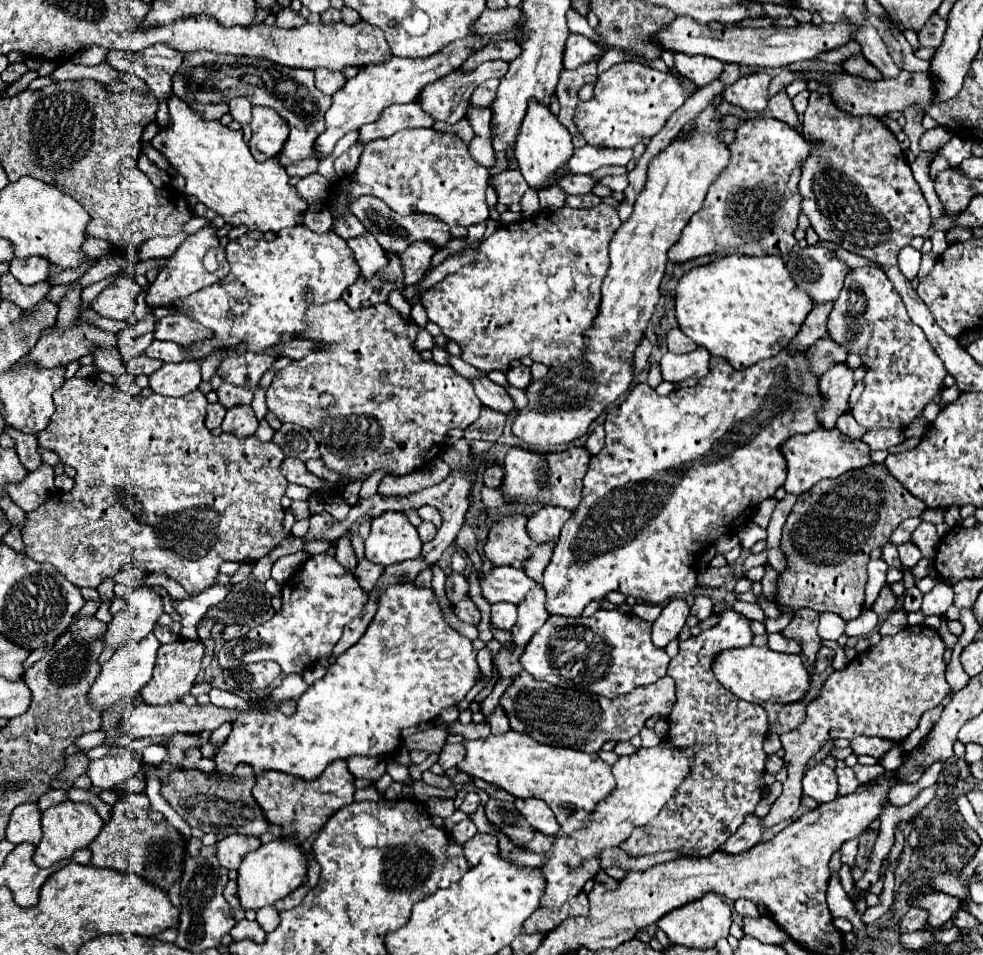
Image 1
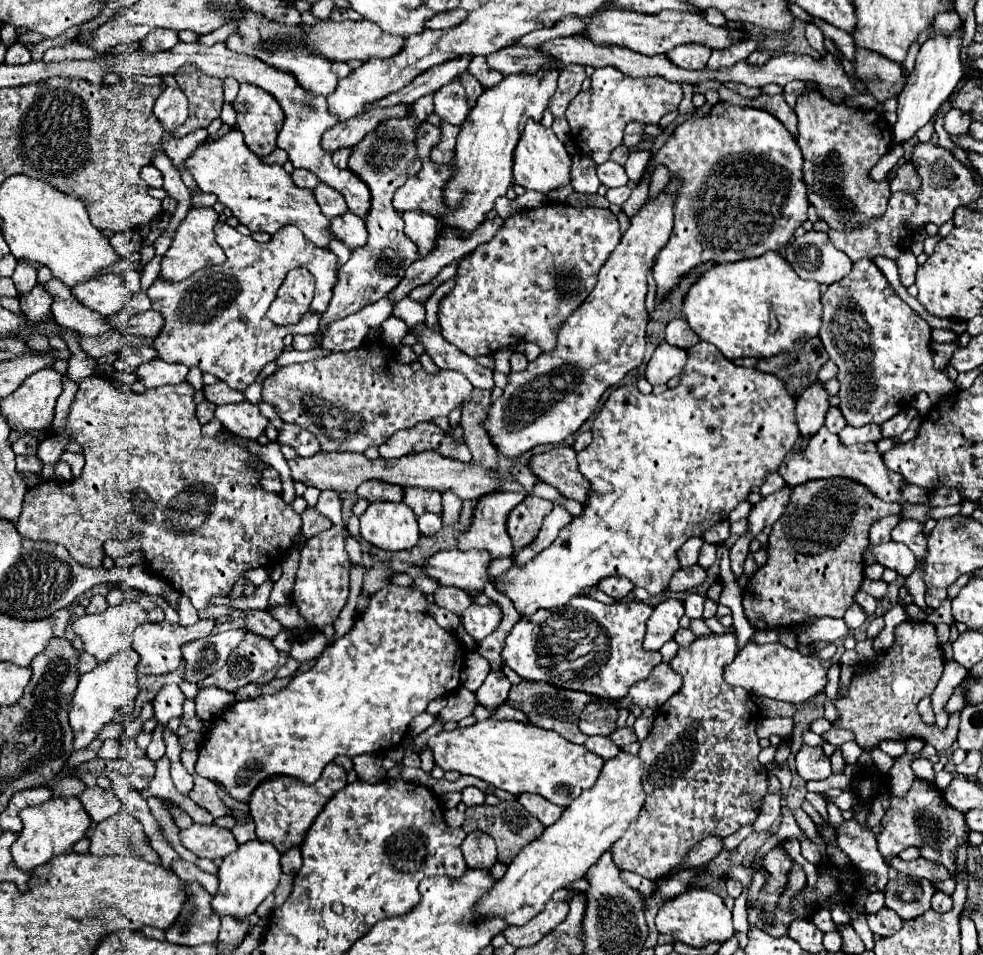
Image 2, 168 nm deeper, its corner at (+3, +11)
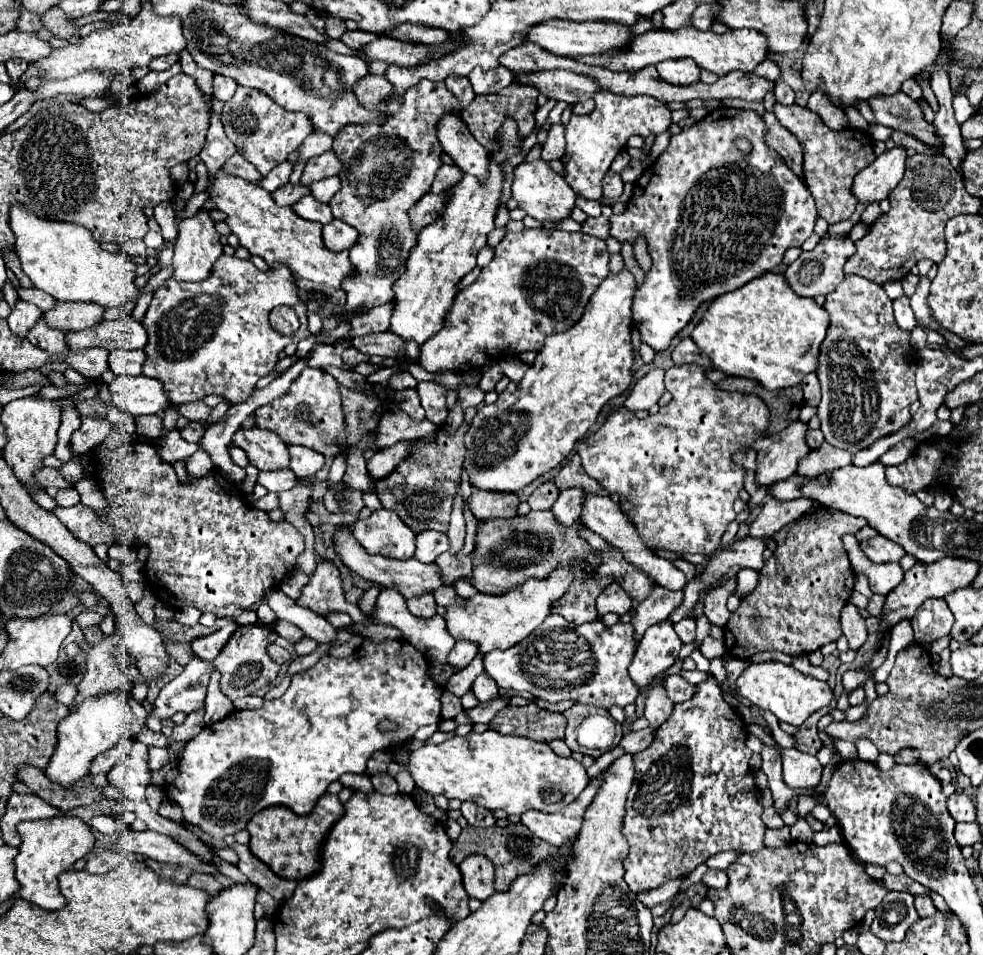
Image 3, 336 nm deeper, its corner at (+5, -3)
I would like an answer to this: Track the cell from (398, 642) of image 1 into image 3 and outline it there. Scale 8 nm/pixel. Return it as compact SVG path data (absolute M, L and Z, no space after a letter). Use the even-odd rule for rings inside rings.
M386 640L386 642L380 642L380 644L374 644L374 642L364 642L360 646L360 652L356 650L352 656L348 658L332 658L332 656L322 656L318 660L318 664L314 664L312 668L308 668L306 672L300 672L300 674L294 674L292 676L292 684L290 688L276 700L270 700L270 702L264 702L260 708L256 710L234 710L230 712L226 718L214 722L214 724L208 724L202 728L202 732L190 740L184 748L184 754L182 758L178 760L178 776L164 786L166 790L166 796L170 802L178 804L182 808L182 816L184 816L184 822L200 828L202 832L210 834L212 838L224 838L228 834L236 834L240 830L246 828L248 820L258 814L260 810L264 808L270 808L270 806L286 806L290 808L294 814L310 814L316 800L328 790L328 786L338 780L342 774L346 772L352 772L352 774L364 774L366 772L366 762L370 758L372 752L376 750L386 750L390 744L394 742L406 742L414 736L414 732L420 728L420 726L426 726L426 724L438 724L442 718L440 718L440 696L442 696L442 688L432 682L432 678L426 674L426 668L428 668L428 660L424 658L424 654L420 650L416 650L410 642L404 642L404 640ZM380 720L392 720L396 722L400 728L392 734L380 734L378 730L378 722Z

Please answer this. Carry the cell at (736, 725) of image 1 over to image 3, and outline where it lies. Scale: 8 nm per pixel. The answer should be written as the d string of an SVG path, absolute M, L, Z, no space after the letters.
M710 678L698 684L698 692L692 700L674 706L674 714L658 726L654 744L634 754L636 778L628 792L622 828L630 844L630 854L624 860L624 880L634 892L658 888L668 880L680 880L718 852L734 850L746 854L764 848L766 826L760 820L762 808L748 766L752 750L744 746L746 738L746 724L734 708L724 702L716 680Z

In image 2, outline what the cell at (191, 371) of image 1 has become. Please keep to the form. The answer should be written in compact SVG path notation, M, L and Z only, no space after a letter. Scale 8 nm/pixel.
M154 358L146 364L142 364L136 370L136 374L138 374L138 380L146 388L158 388L158 386L166 386L166 384L184 382L188 376L188 368L184 364L170 364L170 362L164 362L162 358Z

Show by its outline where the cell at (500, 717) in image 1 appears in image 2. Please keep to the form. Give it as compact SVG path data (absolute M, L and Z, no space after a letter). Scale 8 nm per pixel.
M490 672L484 680L484 684L478 688L476 698L484 708L496 710L500 704L506 702L510 686L512 684L508 682L508 678L502 672Z

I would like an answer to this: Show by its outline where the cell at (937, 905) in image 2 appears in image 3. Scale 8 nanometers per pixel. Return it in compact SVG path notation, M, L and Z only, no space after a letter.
M914 896L914 908L918 910L920 918L928 918L928 916L936 914L936 908L928 896Z

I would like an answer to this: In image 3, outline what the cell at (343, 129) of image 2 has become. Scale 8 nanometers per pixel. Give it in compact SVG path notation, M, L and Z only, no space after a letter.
M332 150L324 152L322 156L316 156L316 158L308 160L308 164L304 168L304 174L300 178L300 184L302 186L312 186L318 180L340 174L340 170L342 170L342 162L336 158L336 154L332 154Z

